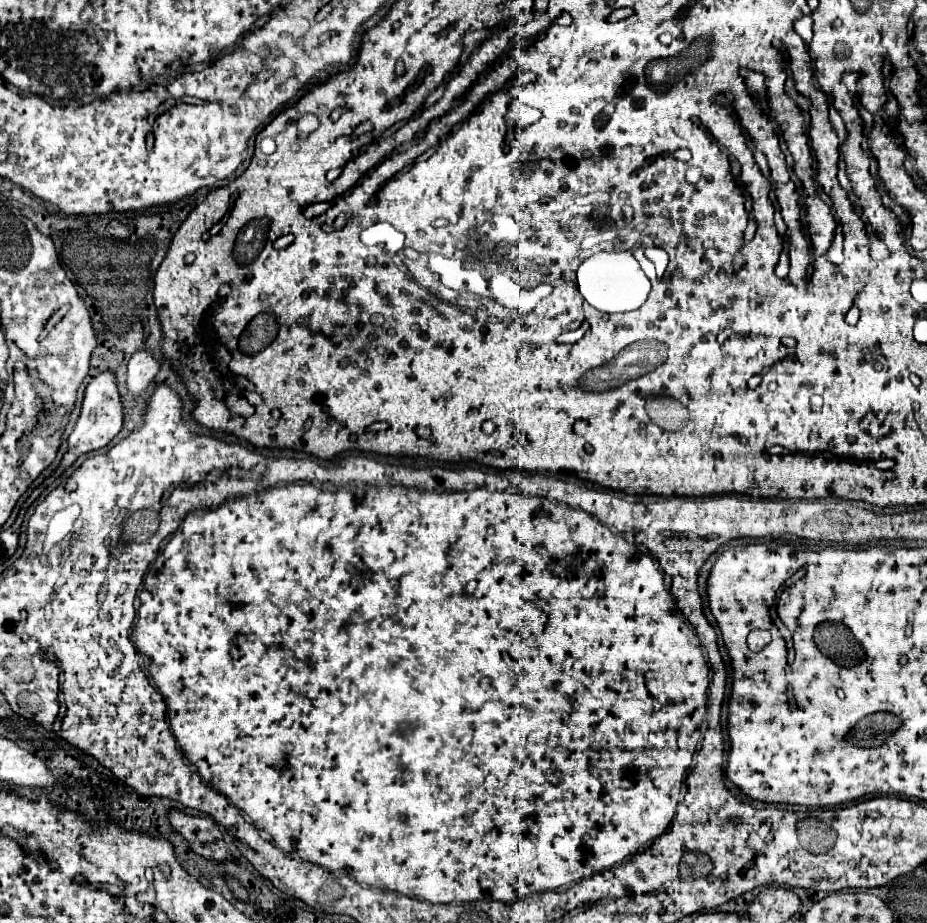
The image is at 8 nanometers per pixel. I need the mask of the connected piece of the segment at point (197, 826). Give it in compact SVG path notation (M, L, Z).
M170 810L168 812L168 820L172 824L172 828L184 838L188 840L190 848L210 860L224 860L228 858L228 848L224 844L222 832L218 828L218 824L210 818L198 818L198 816L188 816L180 810Z

